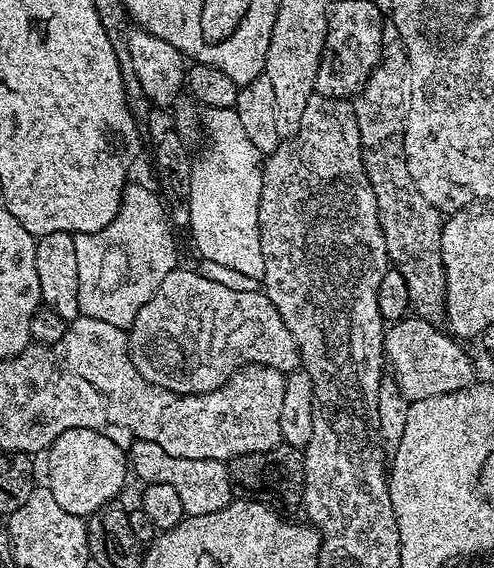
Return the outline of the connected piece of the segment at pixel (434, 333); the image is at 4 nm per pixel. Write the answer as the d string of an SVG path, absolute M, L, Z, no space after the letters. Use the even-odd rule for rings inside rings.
M408 315L402 321L394 322L383 338L383 352L390 376L410 402L456 393L477 381L475 365L470 355L459 346L462 344L450 332L439 330L435 325L438 324L428 318Z

